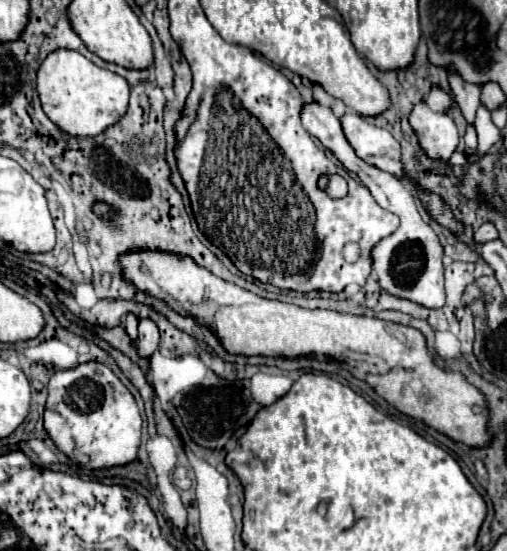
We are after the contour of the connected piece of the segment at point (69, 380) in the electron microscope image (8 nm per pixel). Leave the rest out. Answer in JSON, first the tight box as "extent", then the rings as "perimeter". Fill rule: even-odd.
{"extent":[45,362,141,470],"perimeter":[[[99,362],[55,372],[47,384],[45,430],[55,446],[75,464],[89,470],[125,466],[137,458],[141,444],[141,414],[131,392]]]}

